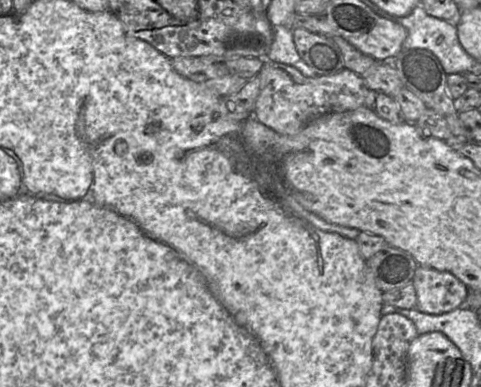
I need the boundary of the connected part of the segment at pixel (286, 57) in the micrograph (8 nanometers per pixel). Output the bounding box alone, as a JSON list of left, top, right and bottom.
[265,26,318,77]

